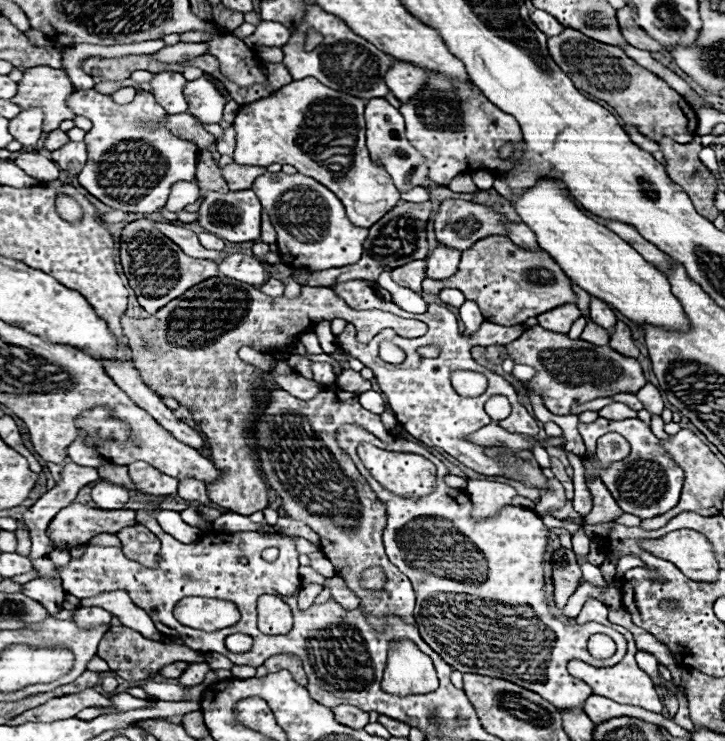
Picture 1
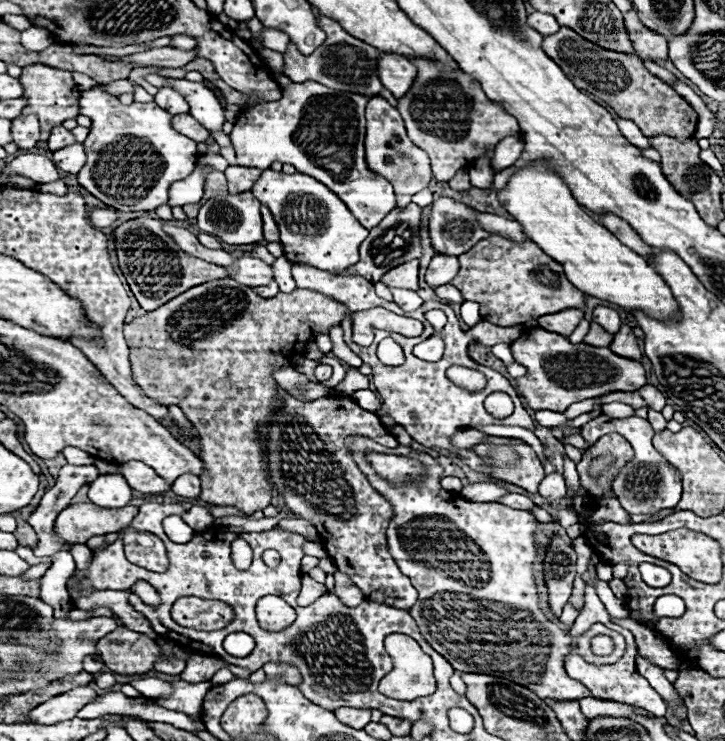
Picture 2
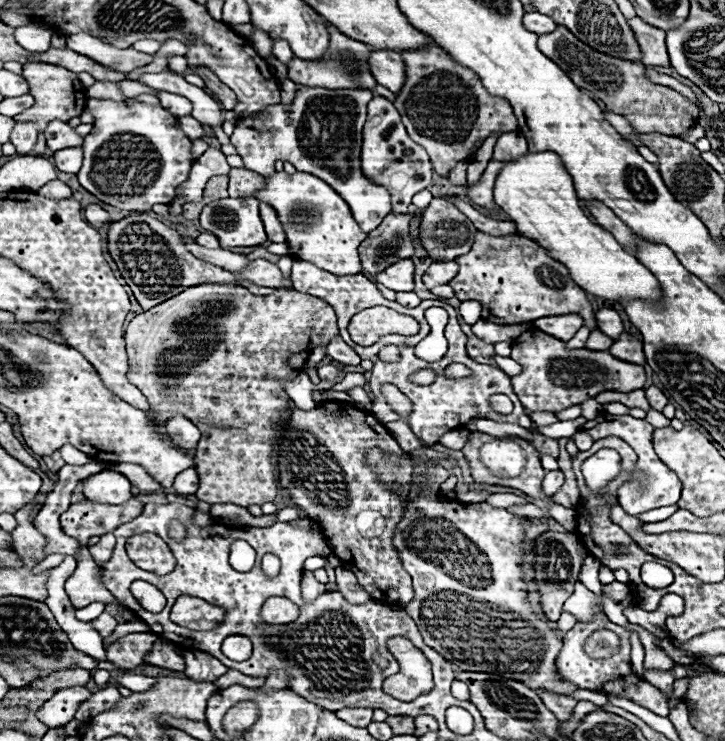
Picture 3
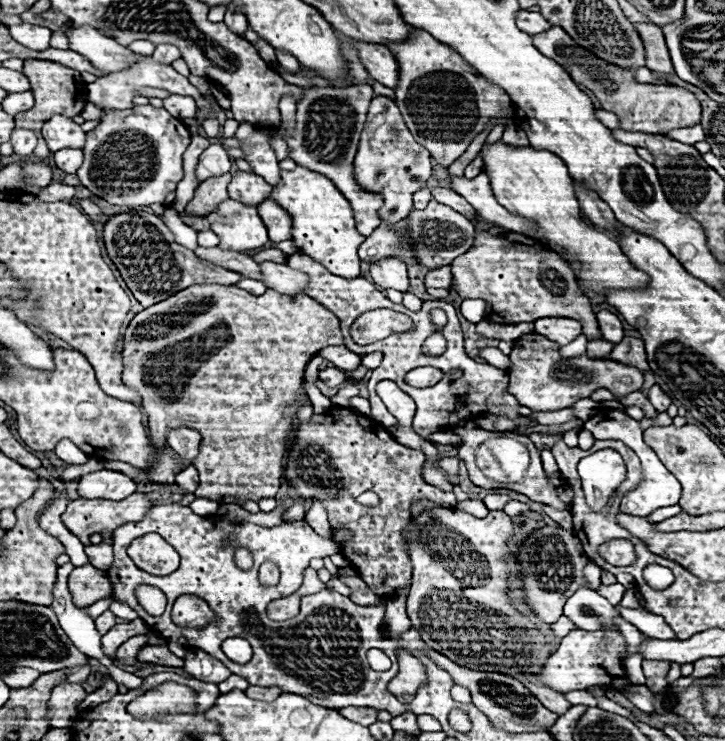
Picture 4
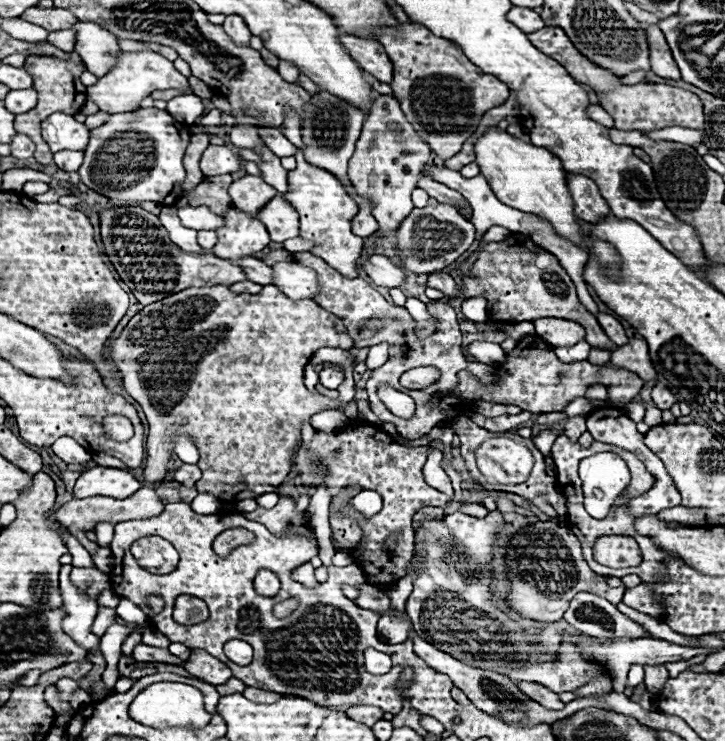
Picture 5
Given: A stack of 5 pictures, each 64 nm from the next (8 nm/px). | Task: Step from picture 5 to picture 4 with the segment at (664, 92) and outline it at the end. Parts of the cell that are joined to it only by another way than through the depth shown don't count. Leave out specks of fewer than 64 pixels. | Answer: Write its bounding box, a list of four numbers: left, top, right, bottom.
[534,26,702,134]

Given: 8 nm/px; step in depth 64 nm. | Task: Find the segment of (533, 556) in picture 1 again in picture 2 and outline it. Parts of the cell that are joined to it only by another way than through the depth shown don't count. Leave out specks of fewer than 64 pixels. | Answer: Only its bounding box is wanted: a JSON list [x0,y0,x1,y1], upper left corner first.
[346,436,626,700]

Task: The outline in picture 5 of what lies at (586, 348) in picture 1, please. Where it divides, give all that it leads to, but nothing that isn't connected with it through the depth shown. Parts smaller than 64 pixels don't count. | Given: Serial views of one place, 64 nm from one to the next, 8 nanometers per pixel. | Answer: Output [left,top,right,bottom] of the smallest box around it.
[458,334,642,414]

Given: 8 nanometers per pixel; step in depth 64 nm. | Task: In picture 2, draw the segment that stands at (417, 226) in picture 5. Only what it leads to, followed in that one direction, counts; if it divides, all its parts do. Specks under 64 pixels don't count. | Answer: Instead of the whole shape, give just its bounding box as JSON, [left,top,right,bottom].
[428,198,490,256]

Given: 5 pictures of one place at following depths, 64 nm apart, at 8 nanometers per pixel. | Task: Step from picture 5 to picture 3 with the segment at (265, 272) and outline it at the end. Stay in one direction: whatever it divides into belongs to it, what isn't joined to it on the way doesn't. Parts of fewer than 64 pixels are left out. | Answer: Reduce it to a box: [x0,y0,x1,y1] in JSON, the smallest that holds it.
[184,242,248,272]

